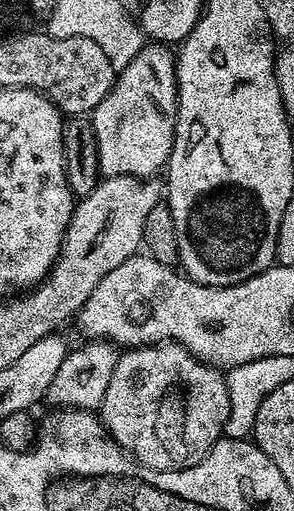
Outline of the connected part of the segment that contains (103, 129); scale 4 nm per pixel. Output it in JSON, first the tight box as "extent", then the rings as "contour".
{"extent":[90,43,176,179],"contour":[[[148,43],[145,44],[144,48],[138,51],[136,56],[134,57],[133,61],[123,70],[120,72],[117,72],[115,74],[113,83],[112,83],[112,89],[109,91],[109,93],[106,95],[106,99],[102,99],[98,103],[98,107],[96,109],[93,109],[91,114],[90,114],[90,120],[92,123],[92,126],[94,127],[94,135],[96,136],[96,142],[98,143],[98,159],[100,160],[100,171],[101,174],[103,174],[104,177],[139,177],[141,179],[152,179],[157,176],[156,172],[163,170],[165,166],[167,166],[168,163],[168,156],[172,154],[172,137],[174,134],[176,134],[176,59],[173,53],[173,50],[168,50],[171,49],[167,44],[164,43]]]}

